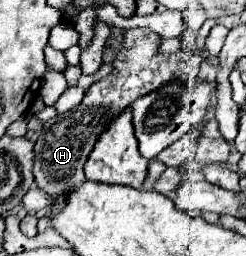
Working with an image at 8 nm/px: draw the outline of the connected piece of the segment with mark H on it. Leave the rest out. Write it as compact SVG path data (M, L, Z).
M149 28L127 30L125 42L121 44L121 50L117 52L117 56L113 60L113 72L109 76L105 76L103 80L99 80L97 84L93 84L85 92L85 98L77 108L45 122L43 132L35 142L33 174L35 174L35 182L49 196L63 200L65 192L69 192L71 188L79 186L85 180L83 164L85 164L97 136L105 130L105 126L123 108L127 108L137 98L157 90L159 86L167 84L173 78L185 78L189 82L193 82L197 78L199 64L203 58L197 54L191 54L187 50L179 50L175 54L161 54L159 52L161 42L163 42L163 38Z

